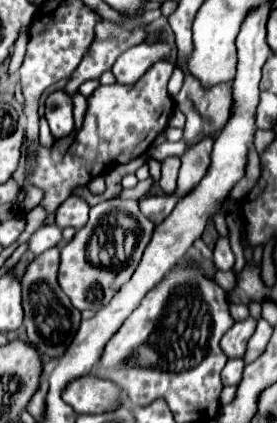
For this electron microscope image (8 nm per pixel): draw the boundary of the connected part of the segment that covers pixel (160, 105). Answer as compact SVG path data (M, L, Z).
M156 63L134 85L100 85L88 99L86 121L80 131L58 139L52 149L38 149L38 163L34 167L30 185L44 189L42 205L48 213L56 211L66 201L76 185L86 185L90 179L102 175L114 163L128 163L140 157L168 125L174 103L168 95L168 79L174 71L173 63Z

